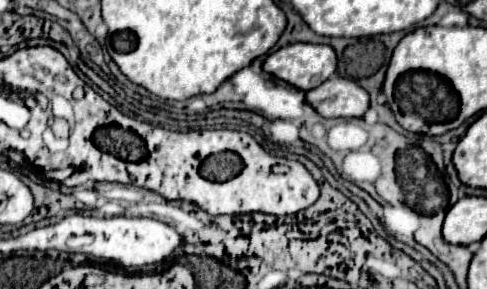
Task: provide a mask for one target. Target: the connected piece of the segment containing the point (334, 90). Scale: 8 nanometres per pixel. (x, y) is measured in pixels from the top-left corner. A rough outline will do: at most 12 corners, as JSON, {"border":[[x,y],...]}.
{"border":[[334,73],[306,93],[322,117],[362,117],[368,93]]}

